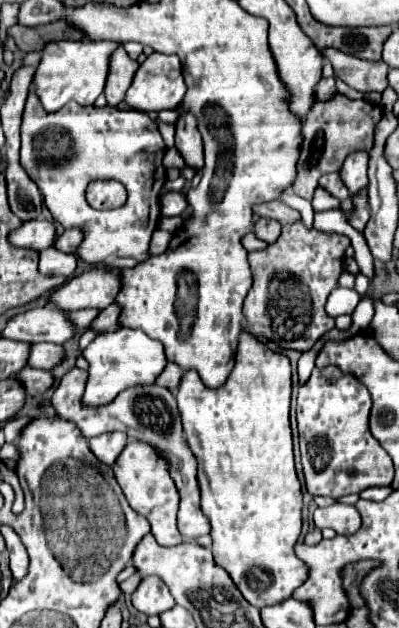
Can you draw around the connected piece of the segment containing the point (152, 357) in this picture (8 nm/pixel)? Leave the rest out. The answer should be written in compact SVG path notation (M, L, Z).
M121 327L111 333L99 335L85 351L83 357L89 363L89 379L83 393L83 405L101 407L109 405L121 391L129 387L145 387L153 385L155 379L167 365L167 357L163 353L163 345L151 337L147 337L141 329Z

